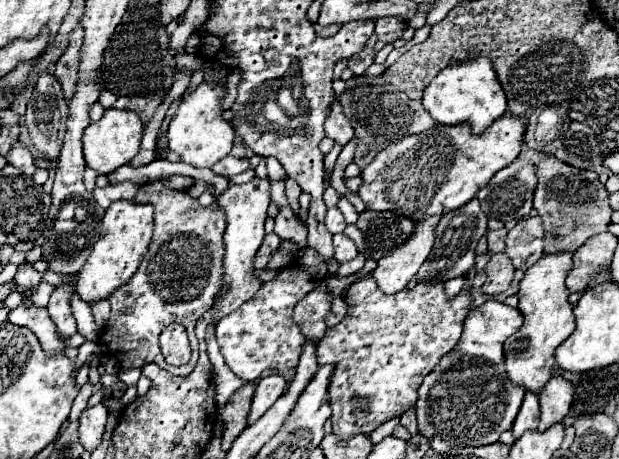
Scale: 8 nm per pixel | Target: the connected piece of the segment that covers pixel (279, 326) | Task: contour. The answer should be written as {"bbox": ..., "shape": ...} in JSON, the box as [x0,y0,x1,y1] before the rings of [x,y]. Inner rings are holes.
{"bbox":[216,263,316,381],"shape":[[[294,263],[292,267],[280,269],[276,279],[262,283],[252,301],[246,301],[240,309],[218,321],[216,337],[222,355],[236,377],[244,381],[254,381],[268,369],[278,373],[296,369],[300,361],[300,349],[306,337],[292,321],[292,311],[296,303],[304,299],[312,289],[316,289],[316,281],[310,277],[310,273],[302,271],[298,263]]]}

